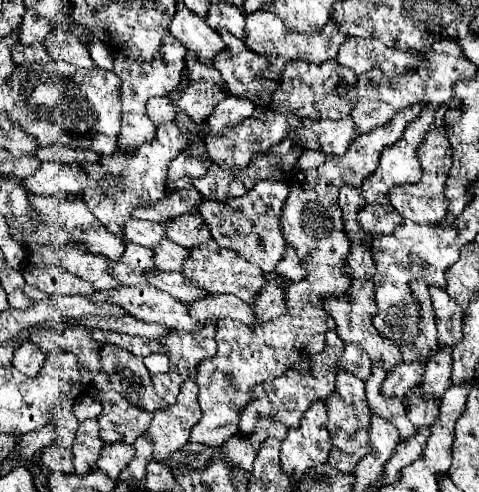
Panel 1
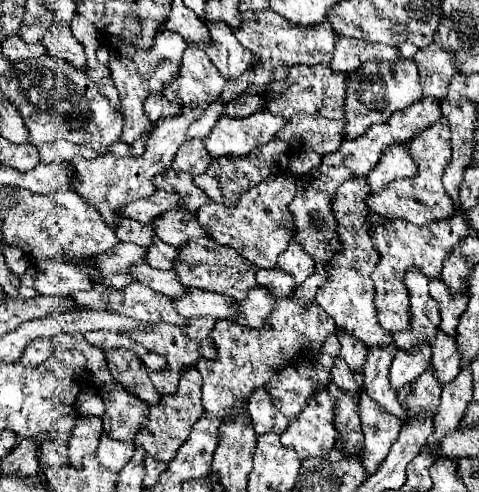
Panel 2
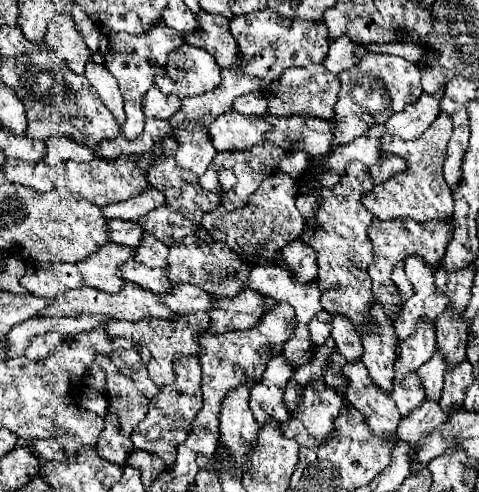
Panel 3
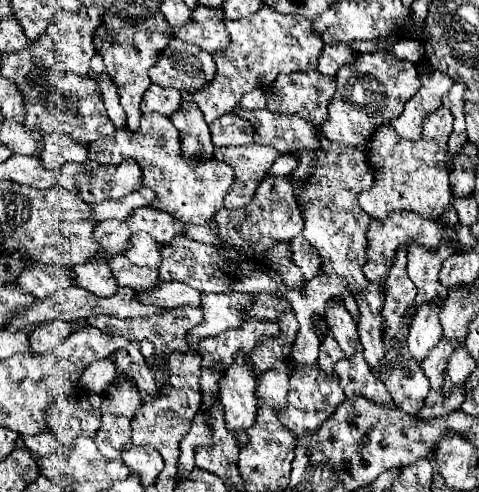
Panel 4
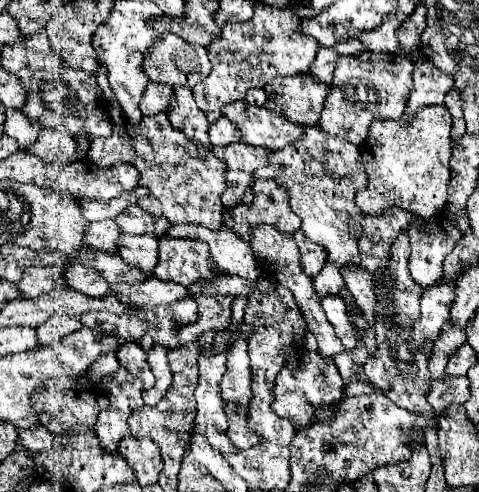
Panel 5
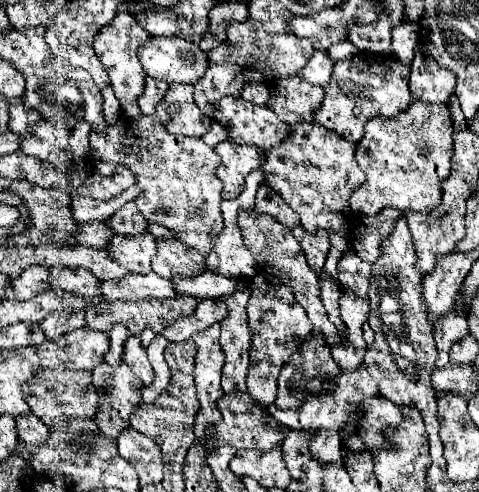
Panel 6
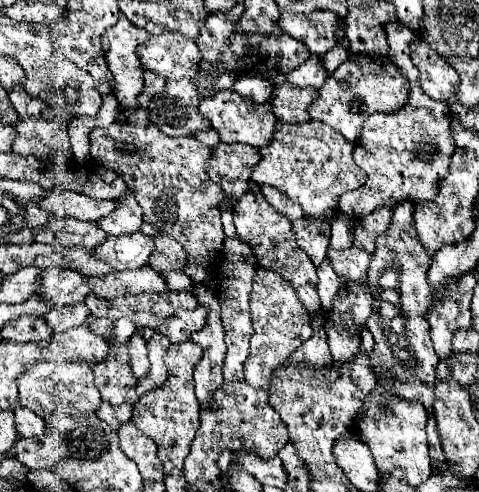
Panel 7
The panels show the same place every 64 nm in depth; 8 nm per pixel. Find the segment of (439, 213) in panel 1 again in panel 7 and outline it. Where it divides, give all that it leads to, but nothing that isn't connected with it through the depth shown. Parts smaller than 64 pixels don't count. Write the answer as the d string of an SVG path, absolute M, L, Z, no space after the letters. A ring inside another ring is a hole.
M400 22L384 24L384 32L390 46L388 58L408 78L410 92L408 102L404 104L404 108L400 108L400 112L376 112L364 122L364 130L354 146L354 160L362 170L366 170L368 182L358 190L346 192L338 198L340 210L356 218L364 216L366 212L374 212L380 206L392 208L396 206L396 202L406 198L410 198L414 204L424 204L432 200L432 196L436 196L438 182L448 174L448 164L454 148L450 136L448 104L424 96L420 88L420 72L410 60L408 48L412 40L416 40L416 34Z

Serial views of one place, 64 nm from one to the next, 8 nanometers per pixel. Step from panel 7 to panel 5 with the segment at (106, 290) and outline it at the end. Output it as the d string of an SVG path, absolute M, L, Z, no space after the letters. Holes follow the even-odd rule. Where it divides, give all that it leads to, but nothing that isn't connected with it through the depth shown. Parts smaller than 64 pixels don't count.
M156 276L146 278L144 282L138 284L116 284L110 286L110 294L114 294L116 298L140 306L140 308L154 308L154 306L164 306L164 304L172 304L176 300L188 298L188 290L182 284L172 284L172 282L164 282L158 280Z

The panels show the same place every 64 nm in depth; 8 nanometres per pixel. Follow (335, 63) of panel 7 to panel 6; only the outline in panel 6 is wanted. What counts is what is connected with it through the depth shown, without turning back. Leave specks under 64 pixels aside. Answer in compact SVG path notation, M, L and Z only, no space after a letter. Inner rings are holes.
M344 40L344 42L340 42L340 44L334 44L334 46L328 50L328 56L330 56L332 62L340 62L340 60L344 60L344 58L350 58L352 54L356 54L356 50L348 44L348 40Z

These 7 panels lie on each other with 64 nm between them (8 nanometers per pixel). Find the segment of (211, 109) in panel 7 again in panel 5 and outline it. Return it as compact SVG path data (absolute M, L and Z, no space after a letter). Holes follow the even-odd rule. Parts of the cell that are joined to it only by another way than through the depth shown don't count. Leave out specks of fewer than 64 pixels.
M244 100L224 104L222 116L236 124L244 144L262 146L266 150L284 148L304 134L302 126L284 120L284 116L276 116L276 112L264 106L244 106Z

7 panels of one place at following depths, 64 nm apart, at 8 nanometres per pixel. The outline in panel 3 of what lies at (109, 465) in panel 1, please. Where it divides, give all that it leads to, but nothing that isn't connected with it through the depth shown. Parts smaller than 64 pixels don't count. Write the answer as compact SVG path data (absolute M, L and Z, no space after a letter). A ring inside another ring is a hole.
M110 410L106 412L104 430L98 436L96 450L104 460L114 464L126 464L128 454L132 452L132 440L120 432L120 418Z

